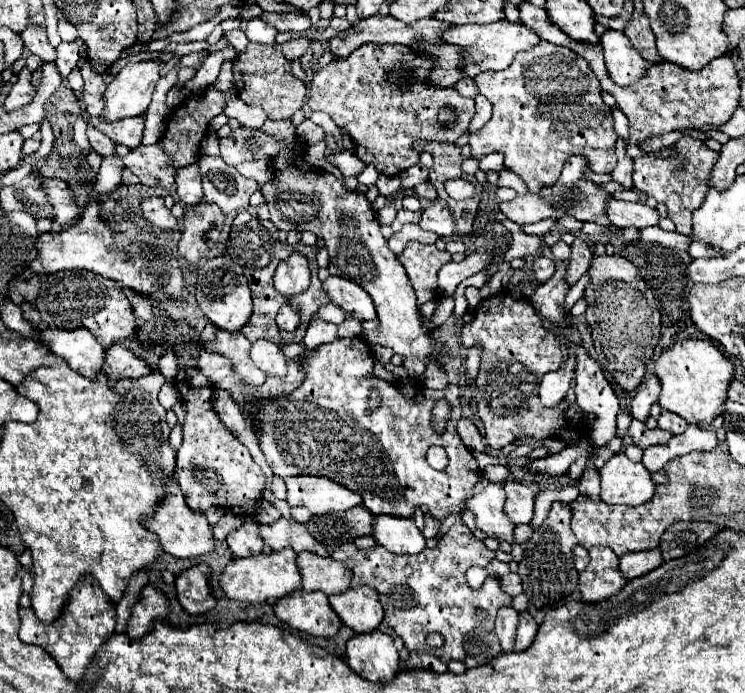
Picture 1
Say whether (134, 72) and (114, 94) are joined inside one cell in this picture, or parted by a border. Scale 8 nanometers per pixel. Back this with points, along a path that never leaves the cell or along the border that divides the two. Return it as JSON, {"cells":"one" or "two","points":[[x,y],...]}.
{"cells":"one","points":[[128,87]]}

